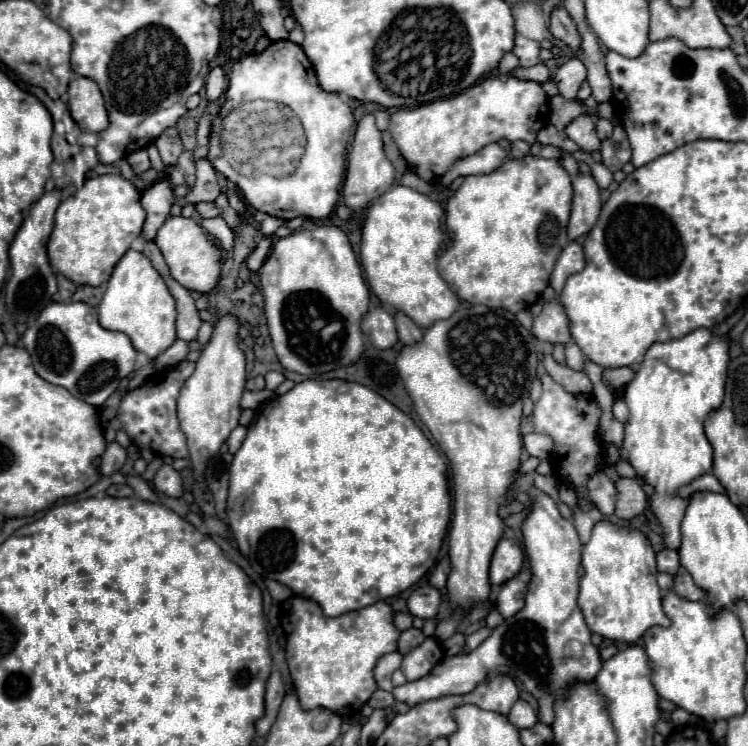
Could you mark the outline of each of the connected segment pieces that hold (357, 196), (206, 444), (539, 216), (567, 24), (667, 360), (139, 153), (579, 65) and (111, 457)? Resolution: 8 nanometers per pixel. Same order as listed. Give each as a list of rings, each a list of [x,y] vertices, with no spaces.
[[[364,114],[362,120],[358,122],[354,142],[352,142],[352,150],[348,154],[346,180],[344,180],[344,188],[342,188],[344,204],[350,206],[352,210],[356,210],[356,214],[360,214],[370,200],[378,198],[380,194],[384,194],[384,190],[388,190],[394,184],[394,174],[396,174],[394,166],[384,154],[382,132],[376,128],[374,114]]]
[[[226,316],[214,326],[214,334],[204,346],[194,374],[186,380],[178,396],[178,420],[182,432],[188,438],[192,472],[198,484],[204,482],[206,462],[228,440],[230,432],[238,426],[238,418],[242,412],[240,398],[246,384],[246,358],[238,348],[238,328],[240,322],[234,316]]]
[[[532,154],[522,158],[508,156],[508,160],[490,174],[466,176],[462,186],[446,204],[446,232],[450,242],[438,258],[440,276],[448,282],[450,290],[468,304],[504,308],[512,314],[532,306],[546,288],[556,258],[568,244],[566,224],[570,206],[572,184],[560,160],[548,160]]]
[[[556,8],[552,12],[552,18],[550,18],[550,32],[554,38],[562,40],[564,44],[568,44],[572,48],[572,52],[580,52],[580,44],[582,44],[582,38],[570,18],[570,14],[564,10],[564,8]]]
[[[698,328],[682,338],[652,344],[636,372],[636,378],[624,388],[624,402],[630,410],[630,420],[626,424],[626,436],[622,448],[628,462],[638,472],[638,476],[642,476],[656,490],[650,500],[650,506],[664,528],[666,548],[672,550],[680,548],[680,524],[688,506],[688,498],[680,498],[676,490],[684,484],[690,484],[694,478],[702,476],[712,468],[712,446],[704,434],[704,420],[712,410],[720,408],[720,402],[724,398],[728,362],[730,362],[728,340],[724,336],[714,334],[710,328]]]
[[[142,148],[142,150],[136,150],[128,156],[128,162],[132,168],[150,168],[150,160],[148,160],[148,152]]]
[[[572,56],[566,64],[562,64],[562,66],[556,70],[556,74],[554,74],[552,78],[554,78],[554,82],[558,84],[560,94],[562,94],[564,98],[568,98],[568,100],[574,100],[580,84],[582,84],[584,78],[586,78],[586,66],[584,66],[584,62],[582,62],[580,58]]]
[[[112,442],[112,444],[108,444],[106,452],[102,454],[100,474],[110,476],[110,474],[118,472],[124,462],[126,462],[126,448],[122,448],[118,442]]]

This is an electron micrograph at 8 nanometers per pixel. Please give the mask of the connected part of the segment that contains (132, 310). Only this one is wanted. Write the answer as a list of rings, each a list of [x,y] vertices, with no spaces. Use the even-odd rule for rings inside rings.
[[[130,248],[116,264],[108,288],[98,306],[100,324],[108,330],[124,332],[136,350],[148,358],[158,358],[176,340],[176,300],[172,298],[164,278],[154,270],[152,262],[140,252]]]

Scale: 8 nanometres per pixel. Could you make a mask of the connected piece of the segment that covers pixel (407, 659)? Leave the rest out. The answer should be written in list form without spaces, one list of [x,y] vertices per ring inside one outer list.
[[[426,638],[420,646],[416,646],[404,656],[400,670],[404,672],[406,680],[418,680],[426,676],[442,658],[444,658],[442,644],[436,638]]]

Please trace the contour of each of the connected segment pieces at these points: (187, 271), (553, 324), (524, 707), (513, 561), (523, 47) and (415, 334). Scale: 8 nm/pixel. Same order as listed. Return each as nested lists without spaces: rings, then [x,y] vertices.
[[[170,216],[156,234],[156,244],[162,250],[170,276],[190,292],[206,294],[216,288],[222,272],[222,248],[208,238],[208,232],[194,220],[184,216]]]
[[[550,300],[544,304],[544,310],[536,316],[532,334],[538,340],[546,340],[550,344],[566,344],[570,340],[568,330],[568,316],[560,304],[560,300]]]
[[[518,700],[518,702],[512,706],[508,718],[510,718],[510,722],[512,722],[516,728],[520,728],[520,730],[522,730],[522,728],[532,728],[532,726],[538,722],[536,712],[534,712],[532,706],[530,706],[528,702],[524,702],[524,700]]]
[[[502,538],[492,554],[490,562],[490,584],[504,584],[514,578],[524,562],[524,552],[516,540]]]
[[[516,34],[512,52],[520,58],[520,66],[536,66],[540,62],[540,44],[536,40],[524,38],[522,34]]]
[[[394,312],[394,320],[396,320],[398,338],[402,344],[414,344],[422,338],[422,328],[414,324],[404,312]]]

